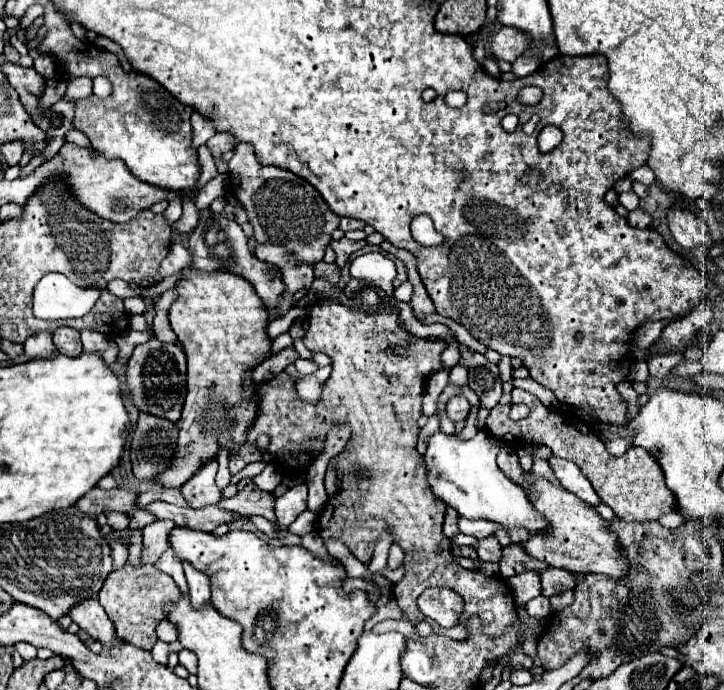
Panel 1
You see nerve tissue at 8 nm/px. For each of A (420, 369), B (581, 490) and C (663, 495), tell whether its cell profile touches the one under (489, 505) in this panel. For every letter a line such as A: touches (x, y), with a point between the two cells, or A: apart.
A: touches (429, 484)
B: apart
C: touches (490, 433)

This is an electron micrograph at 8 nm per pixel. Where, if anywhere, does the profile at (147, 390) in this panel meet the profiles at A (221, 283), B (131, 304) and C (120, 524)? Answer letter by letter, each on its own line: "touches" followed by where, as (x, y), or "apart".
A: touches (186, 380)
B: apart
C: apart

